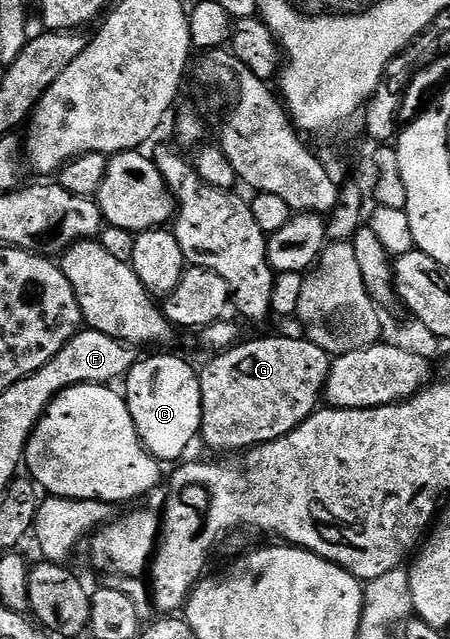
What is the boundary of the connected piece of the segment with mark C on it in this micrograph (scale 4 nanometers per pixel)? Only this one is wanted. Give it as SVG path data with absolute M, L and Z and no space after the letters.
M150 356L130 367L125 384L126 405L142 445L159 462L181 461L202 430L202 399L196 368L178 356Z

